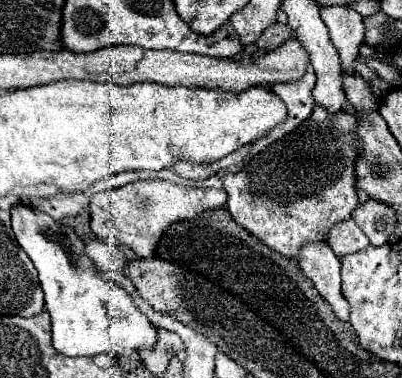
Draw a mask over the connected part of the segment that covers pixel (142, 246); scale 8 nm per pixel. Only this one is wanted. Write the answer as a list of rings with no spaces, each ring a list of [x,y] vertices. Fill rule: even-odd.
[[[165,180],[133,182],[91,198],[91,230],[105,240],[129,246],[137,258],[151,258],[155,254],[155,242],[159,242],[171,222],[197,218],[203,210],[225,206],[225,202],[227,192],[223,188],[183,188]]]

